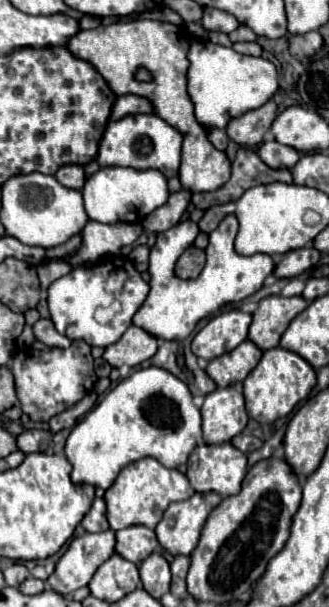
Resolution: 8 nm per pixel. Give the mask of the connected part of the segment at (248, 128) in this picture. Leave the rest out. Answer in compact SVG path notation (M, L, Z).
M270 99L260 109L248 111L248 113L232 119L226 125L226 133L232 141L236 141L242 147L256 147L258 143L262 143L262 137L270 129L276 113L278 113L278 107L276 107L274 99Z

